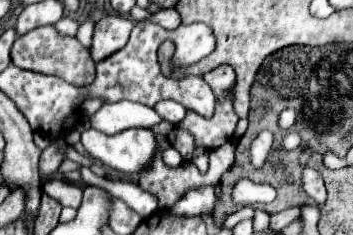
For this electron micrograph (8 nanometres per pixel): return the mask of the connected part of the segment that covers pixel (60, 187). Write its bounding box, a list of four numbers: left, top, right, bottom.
[43,176,81,208]

